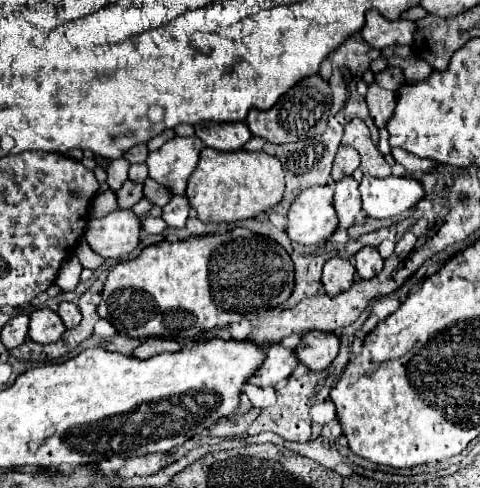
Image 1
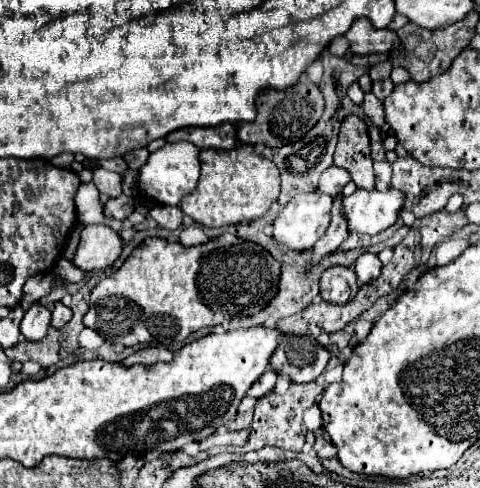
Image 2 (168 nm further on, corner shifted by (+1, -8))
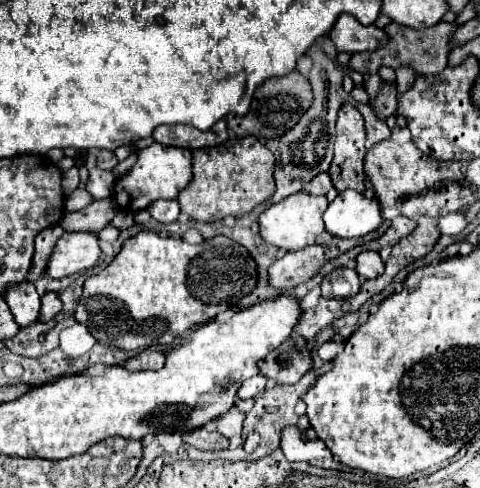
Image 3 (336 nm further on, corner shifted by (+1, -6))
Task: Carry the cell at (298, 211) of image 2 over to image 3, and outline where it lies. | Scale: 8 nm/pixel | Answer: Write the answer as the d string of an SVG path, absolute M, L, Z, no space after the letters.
M296 192L272 206L268 206L260 216L258 216L258 224L260 224L260 236L270 242L272 246L280 248L280 250L302 250L310 244L316 242L316 236L324 232L324 222L322 222L322 214L328 206L326 196L314 196L308 192Z

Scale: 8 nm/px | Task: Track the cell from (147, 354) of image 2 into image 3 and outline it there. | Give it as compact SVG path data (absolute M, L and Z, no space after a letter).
M142 350L138 356L126 360L126 370L134 372L134 370L160 370L164 366L164 354L162 352L154 352L154 350Z

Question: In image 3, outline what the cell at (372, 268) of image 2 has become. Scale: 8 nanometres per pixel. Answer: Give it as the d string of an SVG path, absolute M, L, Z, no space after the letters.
M364 250L356 256L356 272L362 282L370 278L378 278L384 272L384 262L378 252L374 250Z

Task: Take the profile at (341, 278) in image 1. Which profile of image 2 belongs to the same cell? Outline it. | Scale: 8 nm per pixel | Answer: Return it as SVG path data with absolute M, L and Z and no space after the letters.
M332 266L320 278L320 296L330 304L346 304L358 292L356 272L348 266Z

